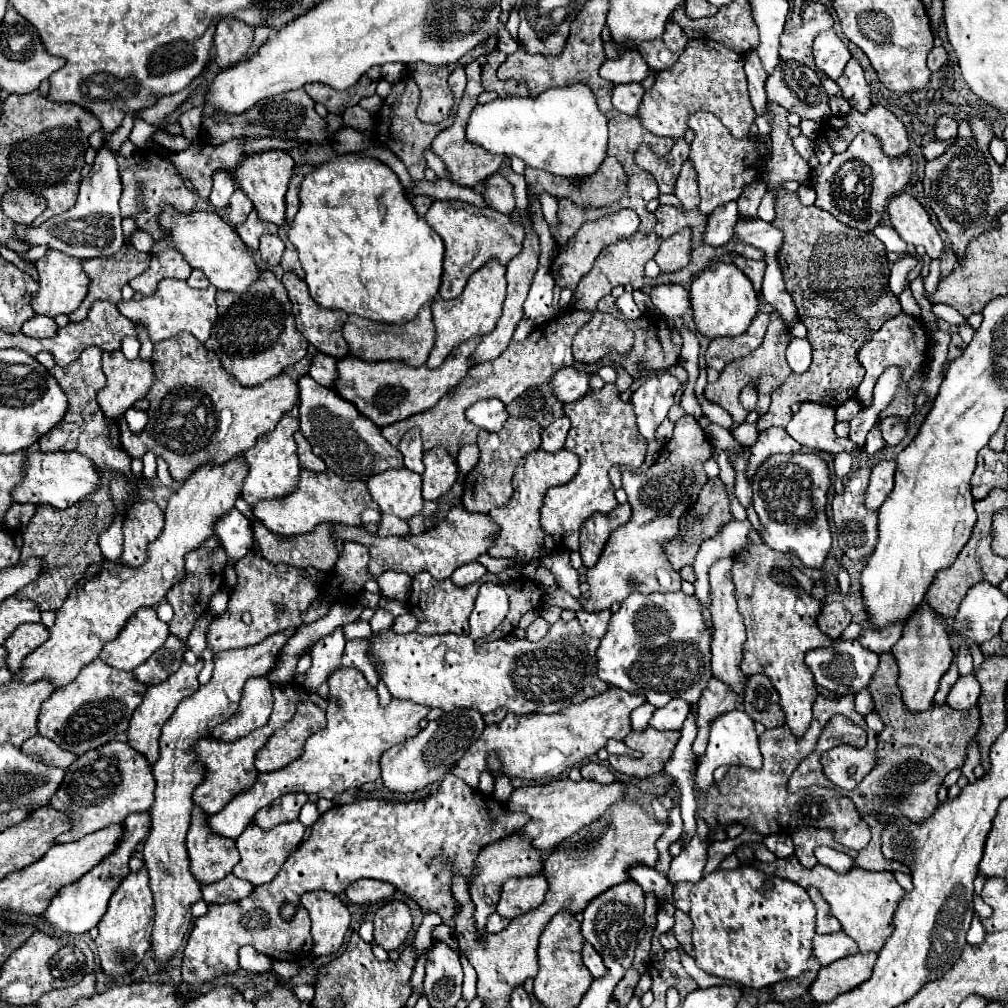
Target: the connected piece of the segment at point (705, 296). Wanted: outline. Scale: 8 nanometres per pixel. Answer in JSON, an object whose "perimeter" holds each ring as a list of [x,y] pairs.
{"perimeter":[[[713,263],[705,271],[701,271],[691,283],[689,297],[695,329],[707,339],[743,335],[743,331],[747,331],[753,317],[757,315],[757,295],[753,291],[753,285],[747,275],[731,263]]]}

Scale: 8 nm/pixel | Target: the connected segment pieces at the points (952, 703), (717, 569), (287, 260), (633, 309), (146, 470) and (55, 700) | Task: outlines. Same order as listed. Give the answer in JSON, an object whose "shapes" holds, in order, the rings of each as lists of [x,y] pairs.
{"shapes":[[[[965,675],[965,677],[959,677],[957,683],[953,685],[949,697],[947,697],[947,703],[949,707],[953,709],[971,709],[971,707],[977,707],[977,701],[979,701],[979,681],[973,677],[973,675]]],[[[719,559],[717,563],[711,565],[709,569],[709,583],[711,583],[711,615],[713,615],[713,625],[715,625],[715,635],[711,641],[711,669],[713,677],[719,681],[725,681],[725,685],[731,685],[735,693],[741,697],[745,691],[747,677],[741,671],[741,659],[743,659],[743,643],[745,643],[745,625],[743,619],[737,611],[735,603],[735,587],[731,581],[731,565],[733,559]]],[[[287,249],[285,251],[285,255],[281,259],[281,267],[283,267],[283,271],[295,271],[303,279],[303,267],[299,263],[299,257],[297,257],[295,249]]],[[[623,293],[623,295],[617,299],[617,307],[619,307],[619,311],[621,311],[625,317],[641,317],[641,311],[639,311],[639,307],[635,305],[631,293]]],[[[145,453],[143,455],[143,475],[147,477],[147,479],[155,479],[157,477],[157,469],[155,469],[155,455],[153,453]]],[[[95,659],[93,663],[83,667],[73,683],[57,689],[41,705],[39,733],[55,741],[59,747],[75,755],[83,755],[85,751],[101,747],[127,731],[133,711],[143,701],[145,689],[145,685],[135,681],[131,671],[121,671],[109,667],[101,659]]]]}

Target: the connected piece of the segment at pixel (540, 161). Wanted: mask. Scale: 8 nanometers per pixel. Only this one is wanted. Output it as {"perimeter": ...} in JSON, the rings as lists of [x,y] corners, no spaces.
{"perimeter":[[[583,83],[547,89],[539,97],[507,97],[487,105],[477,105],[467,125],[467,139],[485,147],[491,153],[521,157],[525,165],[543,169],[557,177],[591,177],[607,157],[607,117],[599,111],[595,95]]]}

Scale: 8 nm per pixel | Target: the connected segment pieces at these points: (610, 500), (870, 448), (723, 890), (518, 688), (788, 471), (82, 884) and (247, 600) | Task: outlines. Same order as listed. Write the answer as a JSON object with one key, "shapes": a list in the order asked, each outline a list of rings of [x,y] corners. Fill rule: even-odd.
{"shapes":[[[[609,383],[599,391],[589,391],[581,399],[569,405],[563,405],[565,415],[571,421],[565,449],[579,455],[581,467],[573,477],[573,481],[547,491],[545,503],[541,509],[541,527],[547,535],[551,535],[557,541],[557,545],[569,551],[579,549],[579,529],[593,513],[597,511],[609,513],[617,507],[615,487],[611,485],[609,473],[607,473],[611,465],[619,463],[629,469],[643,465],[645,439],[637,429],[633,405],[621,401],[619,393],[621,391],[617,389],[617,385]]],[[[877,419],[875,425],[873,425],[873,429],[867,433],[865,453],[867,453],[867,455],[873,455],[873,453],[877,453],[877,451],[883,449],[883,447],[885,447],[885,441],[883,441],[883,437],[881,437],[881,433],[879,433],[879,419]]],[[[743,865],[731,871],[713,871],[703,877],[691,891],[693,919],[693,957],[695,963],[709,975],[731,979],[743,987],[769,987],[783,979],[795,979],[803,973],[807,959],[811,957],[811,939],[815,937],[815,905],[809,893],[781,877],[765,875],[751,865]]],[[[573,619],[571,623],[557,621],[549,627],[547,637],[537,643],[529,643],[525,639],[515,641],[491,641],[485,645],[475,645],[469,635],[419,635],[407,633],[397,635],[393,631],[375,633],[371,637],[371,651],[383,661],[379,677],[385,681],[391,695],[399,699],[409,699],[413,703],[421,703],[427,707],[441,707],[443,711],[453,711],[459,707],[479,709],[479,713],[495,711],[497,707],[505,707],[515,715],[527,713],[559,713],[563,707],[583,703],[585,699],[603,693],[609,685],[597,677],[597,659],[595,651],[599,647],[597,639],[591,639],[581,629],[579,621]]],[[[815,453],[773,455],[759,467],[753,483],[755,497],[746,509],[747,518],[755,530],[760,532],[763,529],[759,535],[765,545],[773,551],[797,555],[805,567],[823,567],[831,549],[831,527],[825,513],[831,487],[827,463]]],[[[131,813],[131,817],[127,817],[123,825],[125,825],[125,835],[123,835],[123,839],[119,843],[119,849],[111,857],[107,857],[107,861],[101,861],[97,867],[93,867],[89,873],[85,873],[79,881],[75,881],[71,885],[65,885],[57,893],[57,897],[51,901],[47,911],[43,913],[43,917],[55,929],[67,931],[67,933],[73,933],[73,935],[87,933],[89,929],[97,927],[97,923],[105,915],[111,895],[115,893],[115,889],[121,885],[121,881],[129,873],[131,851],[135,851],[135,847],[147,837],[147,833],[151,829],[151,815],[149,813]]],[[[251,549],[243,559],[235,563],[235,571],[239,575],[237,587],[229,595],[229,609],[227,613],[213,619],[207,633],[207,645],[215,653],[225,649],[239,649],[257,645],[263,639],[267,639],[271,633],[283,631],[283,629],[297,629],[303,625],[301,613],[307,609],[307,605],[319,597],[319,589],[315,583],[311,583],[303,571],[283,565],[283,563],[269,563],[259,549]],[[243,611],[251,613],[251,623],[245,623],[241,619]]]]}

